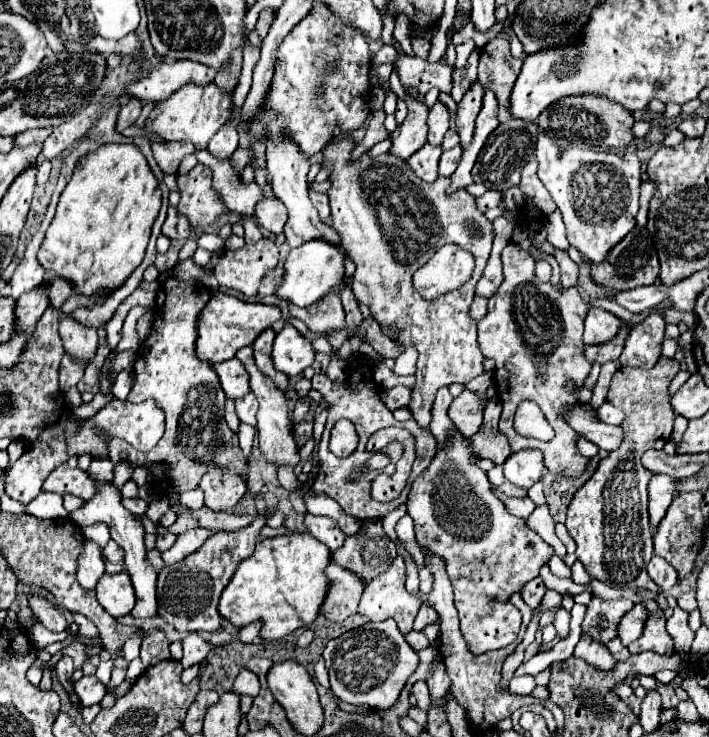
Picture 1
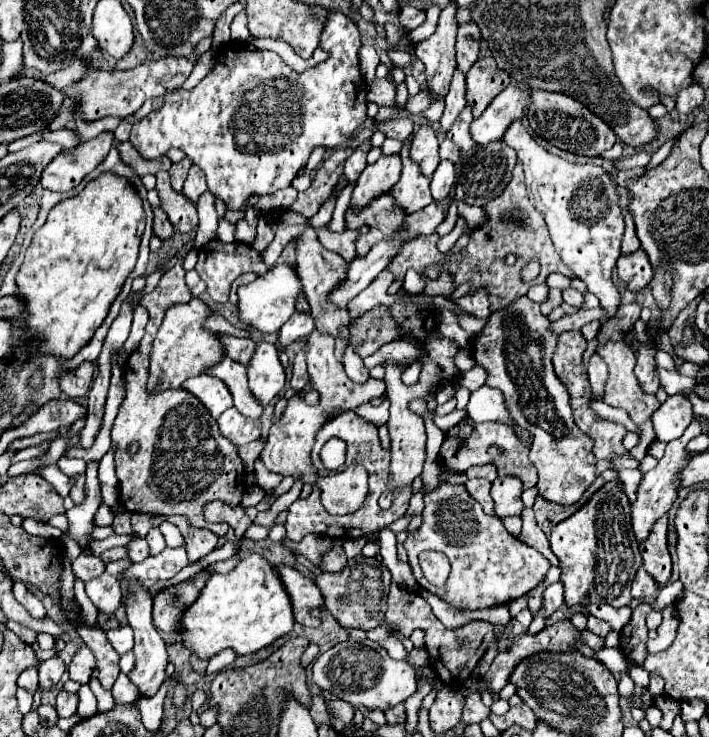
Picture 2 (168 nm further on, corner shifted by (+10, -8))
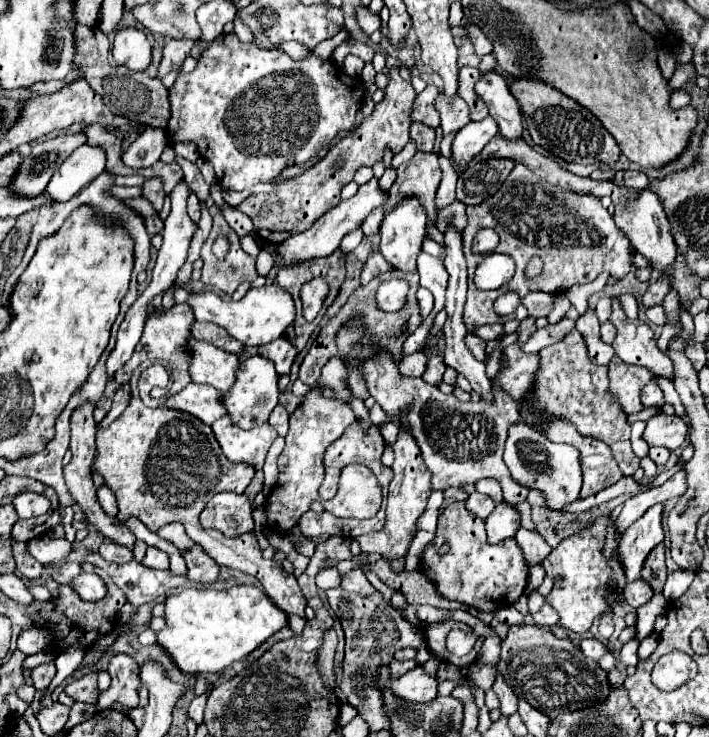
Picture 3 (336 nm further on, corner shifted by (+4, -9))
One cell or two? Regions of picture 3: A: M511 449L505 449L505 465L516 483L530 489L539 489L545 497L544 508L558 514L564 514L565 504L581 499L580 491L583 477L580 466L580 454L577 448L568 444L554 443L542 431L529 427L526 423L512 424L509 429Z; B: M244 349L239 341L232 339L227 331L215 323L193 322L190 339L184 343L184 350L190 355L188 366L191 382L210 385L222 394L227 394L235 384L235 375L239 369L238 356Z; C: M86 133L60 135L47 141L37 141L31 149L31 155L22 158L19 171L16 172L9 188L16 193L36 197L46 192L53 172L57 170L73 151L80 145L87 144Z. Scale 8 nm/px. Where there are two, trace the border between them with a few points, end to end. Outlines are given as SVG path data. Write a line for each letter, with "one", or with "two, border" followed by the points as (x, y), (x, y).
A: one
B: two, border (190, 338), (211, 342), (215, 346), (233, 352), (237, 356)
C: one

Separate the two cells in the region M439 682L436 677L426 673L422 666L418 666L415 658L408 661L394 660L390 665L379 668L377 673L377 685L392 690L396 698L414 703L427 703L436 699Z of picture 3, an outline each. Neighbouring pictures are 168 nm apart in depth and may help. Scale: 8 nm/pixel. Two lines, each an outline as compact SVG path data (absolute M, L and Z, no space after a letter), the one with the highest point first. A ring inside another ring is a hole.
M415 658L408 661L399 661L394 660L388 665L388 671L391 679L399 679L399 676L404 675L404 673L408 673L418 667Z
M388 666L379 668L377 673L377 685L392 690L396 698L414 703L427 703L436 699L439 682L436 677L426 673L422 666L415 667L394 680L390 678Z

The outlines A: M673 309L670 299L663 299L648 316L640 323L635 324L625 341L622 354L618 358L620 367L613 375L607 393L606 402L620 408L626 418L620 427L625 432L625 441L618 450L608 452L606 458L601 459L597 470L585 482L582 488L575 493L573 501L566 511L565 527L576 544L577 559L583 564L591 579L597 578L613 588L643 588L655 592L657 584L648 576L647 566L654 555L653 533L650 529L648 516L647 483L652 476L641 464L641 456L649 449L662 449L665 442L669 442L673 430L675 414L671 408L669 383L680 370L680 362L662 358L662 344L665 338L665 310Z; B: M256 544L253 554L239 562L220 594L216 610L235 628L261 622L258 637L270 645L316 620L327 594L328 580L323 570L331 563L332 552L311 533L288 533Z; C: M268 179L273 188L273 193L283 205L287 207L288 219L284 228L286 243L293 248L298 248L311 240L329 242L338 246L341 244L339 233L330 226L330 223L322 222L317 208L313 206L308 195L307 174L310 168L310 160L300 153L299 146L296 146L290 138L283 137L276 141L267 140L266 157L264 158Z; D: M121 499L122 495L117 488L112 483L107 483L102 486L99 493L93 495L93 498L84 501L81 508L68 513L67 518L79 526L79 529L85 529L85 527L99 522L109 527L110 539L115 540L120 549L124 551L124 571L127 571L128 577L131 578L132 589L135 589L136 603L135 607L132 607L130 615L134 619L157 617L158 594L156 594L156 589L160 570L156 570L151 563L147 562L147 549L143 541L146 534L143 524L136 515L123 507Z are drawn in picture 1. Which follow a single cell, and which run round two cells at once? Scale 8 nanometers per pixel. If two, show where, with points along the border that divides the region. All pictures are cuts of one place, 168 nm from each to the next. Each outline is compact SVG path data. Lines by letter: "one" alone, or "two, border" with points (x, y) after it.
A: two, border (661, 356), (648, 369), (630, 366), (620, 367)
B: one
C: one
D: one

